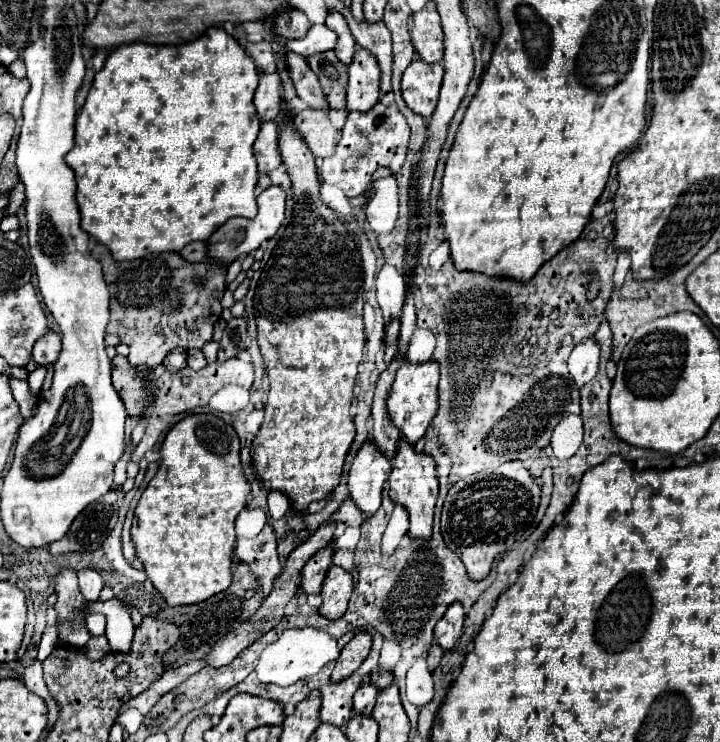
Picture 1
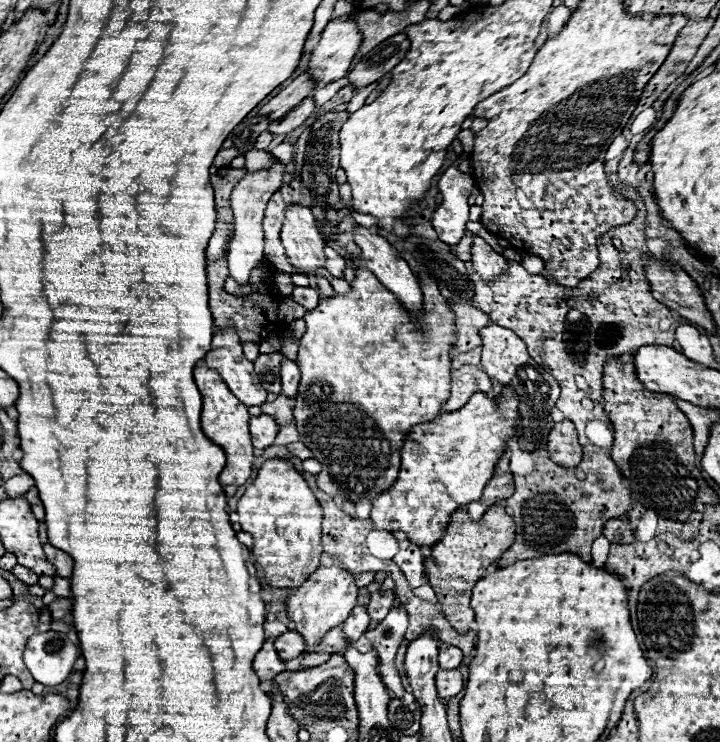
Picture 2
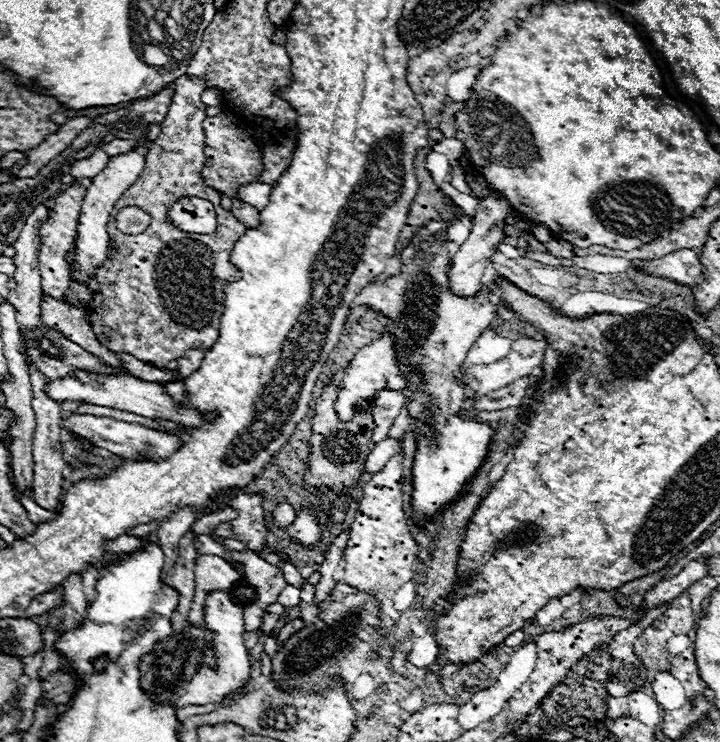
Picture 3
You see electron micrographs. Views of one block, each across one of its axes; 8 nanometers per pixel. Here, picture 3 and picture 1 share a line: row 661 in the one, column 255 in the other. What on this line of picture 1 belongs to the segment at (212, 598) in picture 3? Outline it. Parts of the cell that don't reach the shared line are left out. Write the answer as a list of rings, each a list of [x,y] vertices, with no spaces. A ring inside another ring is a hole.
[[[270,186],[266,188],[260,196],[258,196],[258,214],[256,218],[232,218],[232,220],[226,220],[224,226],[220,226],[208,240],[210,244],[210,262],[224,262],[224,264],[230,264],[232,260],[240,258],[240,256],[246,256],[248,252],[256,250],[262,242],[270,240],[278,228],[282,226],[284,222],[284,212],[286,212],[286,192],[280,188],[280,186]]]

